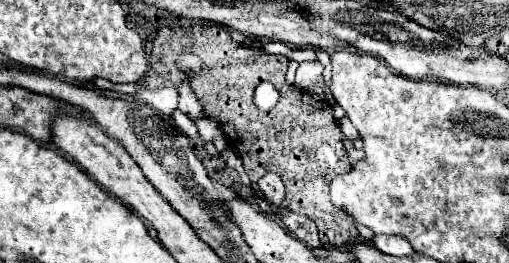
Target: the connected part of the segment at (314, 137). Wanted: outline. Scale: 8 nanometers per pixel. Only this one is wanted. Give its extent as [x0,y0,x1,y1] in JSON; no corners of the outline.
[190,26,358,246]

